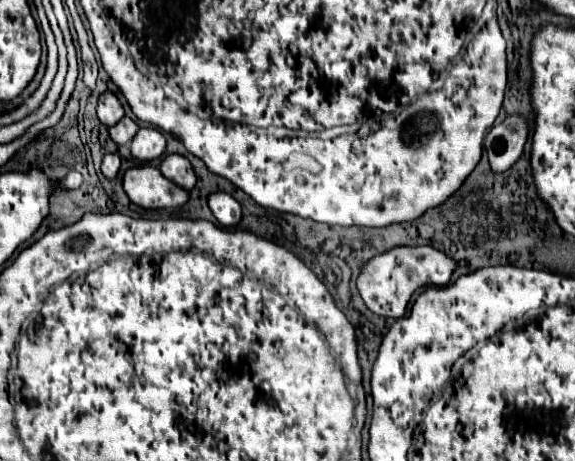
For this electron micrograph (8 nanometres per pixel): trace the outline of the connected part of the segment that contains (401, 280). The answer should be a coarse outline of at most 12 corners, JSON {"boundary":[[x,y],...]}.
{"boundary":[[391,247],[357,277],[365,305],[405,315],[425,285],[445,287],[457,267],[443,251]]}

